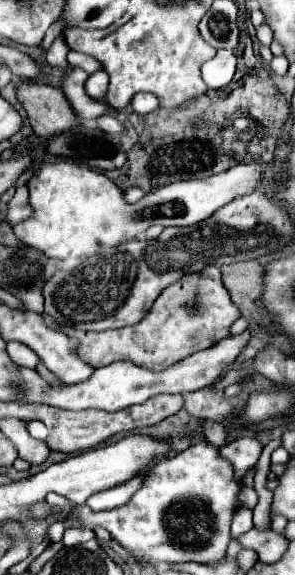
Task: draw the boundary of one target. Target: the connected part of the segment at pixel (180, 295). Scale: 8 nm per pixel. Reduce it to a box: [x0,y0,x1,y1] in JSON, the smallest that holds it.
[64,265,240,371]

